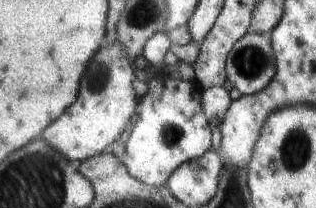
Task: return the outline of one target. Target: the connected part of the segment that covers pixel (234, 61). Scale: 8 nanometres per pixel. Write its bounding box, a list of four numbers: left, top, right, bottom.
[228,31,279,98]

